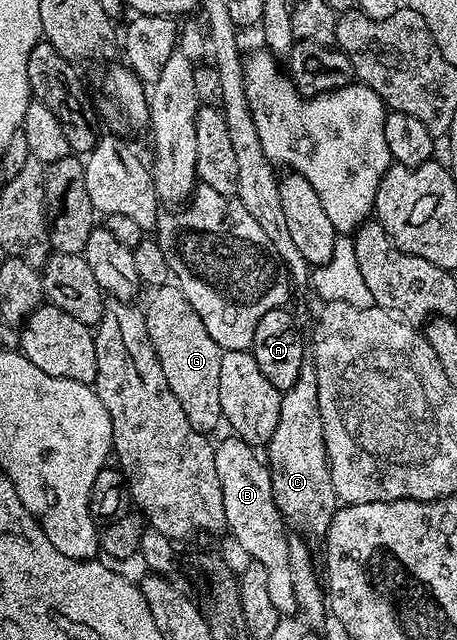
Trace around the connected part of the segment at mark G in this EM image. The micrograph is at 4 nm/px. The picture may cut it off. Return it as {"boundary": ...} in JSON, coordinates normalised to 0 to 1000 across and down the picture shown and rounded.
{"boundary":[[[385,445],[346,448],[328,461],[335,463],[326,467],[326,480],[315,481],[322,520],[348,558],[357,589],[365,589],[374,614],[383,614],[392,633],[400,633],[400,645],[409,645],[409,658],[418,658],[425,670],[466,677],[488,656],[479,633],[484,542],[470,539],[462,520],[453,520],[444,502],[435,502],[435,489],[418,483],[418,470],[400,464]]]}

